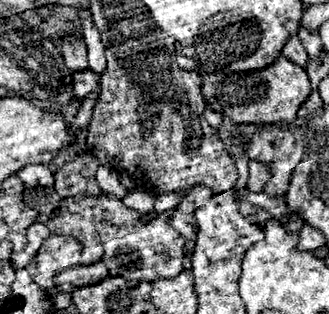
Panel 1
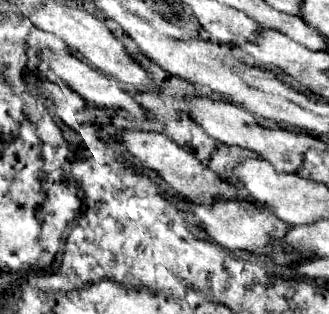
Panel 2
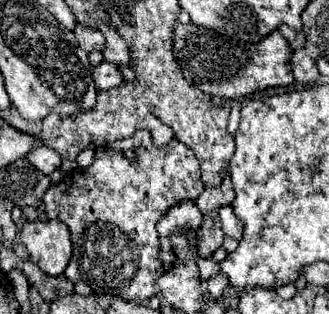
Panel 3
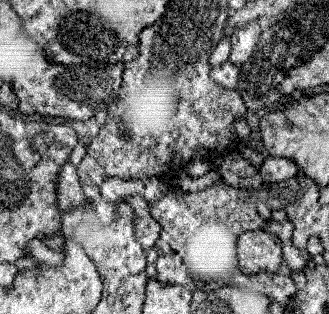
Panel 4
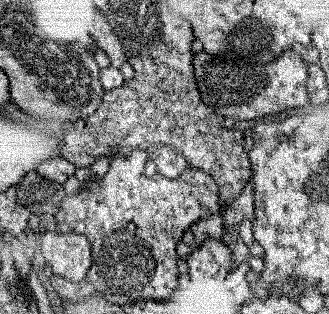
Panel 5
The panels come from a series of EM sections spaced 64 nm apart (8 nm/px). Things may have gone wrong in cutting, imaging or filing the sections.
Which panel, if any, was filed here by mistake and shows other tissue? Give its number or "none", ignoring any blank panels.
2

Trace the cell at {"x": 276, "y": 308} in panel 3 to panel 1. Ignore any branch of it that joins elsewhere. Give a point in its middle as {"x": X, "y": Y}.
{"x": 277, "y": 274}

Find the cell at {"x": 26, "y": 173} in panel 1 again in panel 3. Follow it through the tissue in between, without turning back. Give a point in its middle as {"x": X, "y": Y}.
{"x": 45, "y": 159}

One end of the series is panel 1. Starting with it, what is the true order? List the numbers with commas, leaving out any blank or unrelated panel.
1, 4, 5, 3

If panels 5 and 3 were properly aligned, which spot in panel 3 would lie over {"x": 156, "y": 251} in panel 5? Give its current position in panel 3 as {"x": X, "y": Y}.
{"x": 137, "y": 246}

